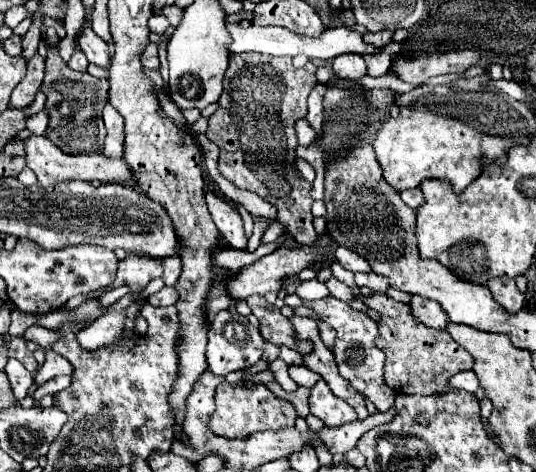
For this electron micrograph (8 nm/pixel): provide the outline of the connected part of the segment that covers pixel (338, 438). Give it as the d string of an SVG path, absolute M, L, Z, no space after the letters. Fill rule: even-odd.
M393 410L387 412L377 412L375 416L369 416L367 420L355 420L351 424L343 424L341 428L323 428L319 432L321 440L327 444L331 454L345 454L347 450L351 450L359 438L371 430L373 426L379 426L383 422L389 422L393 418Z

